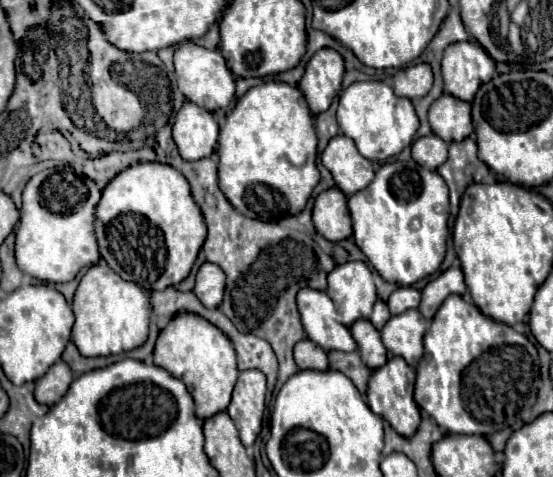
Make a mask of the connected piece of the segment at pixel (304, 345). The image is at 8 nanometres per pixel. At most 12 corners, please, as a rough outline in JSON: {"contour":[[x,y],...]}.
{"contour":[[310,340],[294,346],[300,370],[328,370],[328,356]]}

